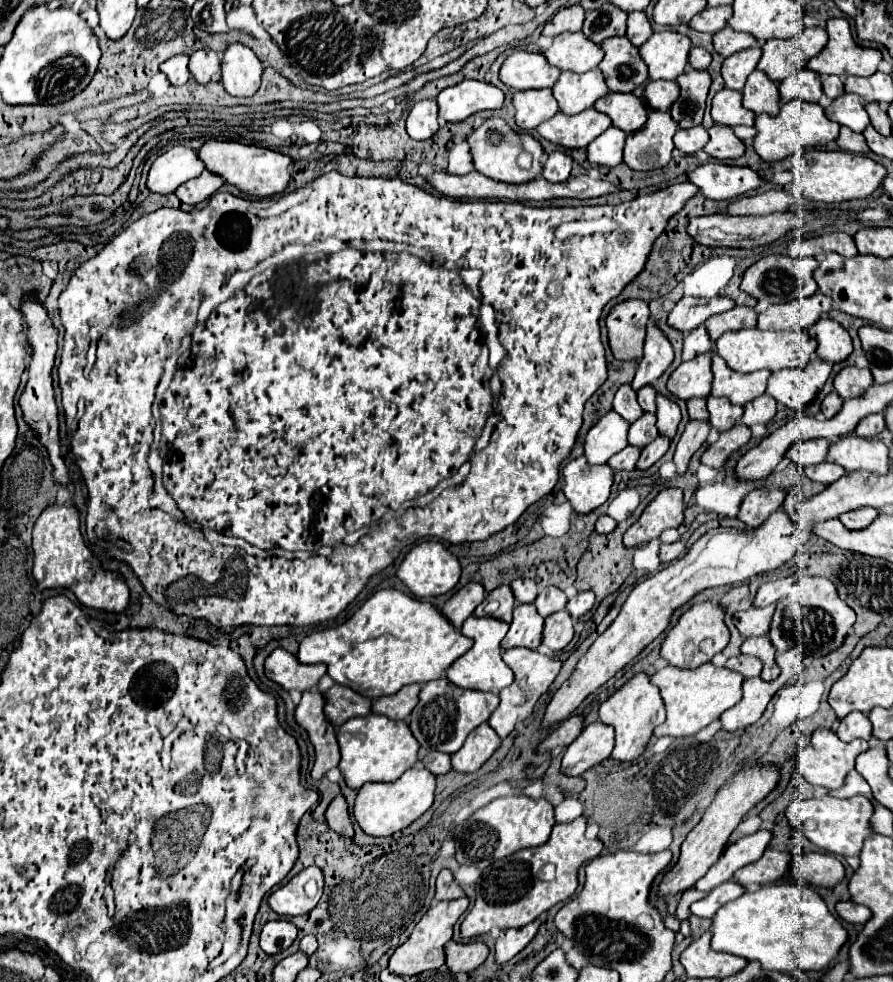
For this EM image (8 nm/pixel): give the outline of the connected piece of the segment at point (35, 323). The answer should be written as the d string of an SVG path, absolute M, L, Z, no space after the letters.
M28 296L22 304L22 316L24 316L24 330L26 336L32 344L32 360L30 360L30 380L20 396L20 408L24 412L24 420L28 424L28 428L38 436L40 444L48 450L52 468L54 468L54 482L56 484L70 484L70 476L68 476L68 468L60 456L60 438L58 438L58 408L54 402L54 390L52 390L52 366L54 366L54 354L56 354L56 336L58 332L52 326L52 320L46 314L46 308L32 296Z

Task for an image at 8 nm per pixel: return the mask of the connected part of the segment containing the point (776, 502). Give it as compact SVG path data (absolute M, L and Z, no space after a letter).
M760 488L760 490L752 490L742 500L738 518L748 528L756 528L762 522L766 522L766 518L772 512L776 512L780 508L780 502L782 500L784 500L784 490L780 490L780 488Z

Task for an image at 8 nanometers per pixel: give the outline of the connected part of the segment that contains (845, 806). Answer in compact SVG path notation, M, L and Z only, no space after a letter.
M852 796L852 798L796 798L786 808L786 818L794 828L798 828L812 844L818 848L836 854L836 856L858 856L862 844L868 834L872 834L870 818L874 814L874 806L866 796Z

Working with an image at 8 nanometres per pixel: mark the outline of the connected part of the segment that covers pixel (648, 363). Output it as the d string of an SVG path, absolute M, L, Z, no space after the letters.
M654 322L648 324L648 336L644 344L644 358L638 364L636 376L632 380L632 388L638 392L644 386L650 386L656 378L664 374L664 370L672 364L674 350L666 336L656 328Z

